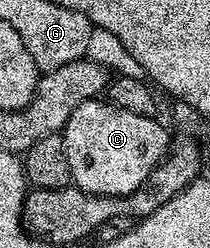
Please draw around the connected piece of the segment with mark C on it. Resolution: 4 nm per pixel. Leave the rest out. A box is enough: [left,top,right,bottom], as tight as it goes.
[63,97,171,197]

